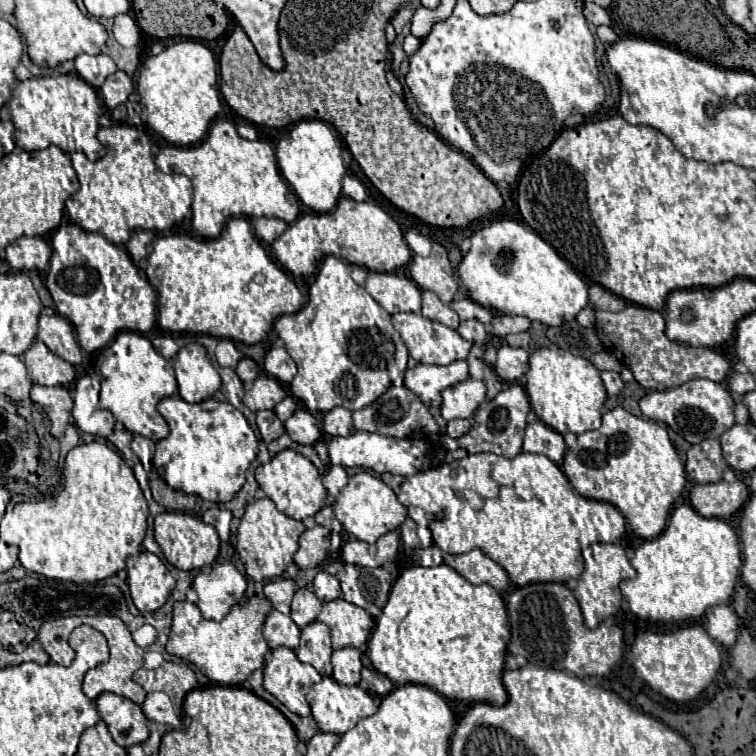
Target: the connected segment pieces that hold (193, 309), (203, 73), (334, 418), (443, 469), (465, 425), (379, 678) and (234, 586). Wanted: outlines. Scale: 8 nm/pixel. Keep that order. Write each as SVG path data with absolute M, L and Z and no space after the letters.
M231 218L223 234L215 240L197 240L187 234L159 236L149 254L147 278L159 292L159 324L171 332L195 332L215 338L229 338L245 344L257 344L267 336L277 316L297 312L305 298L291 276L265 252L259 238L251 230L247 218Z
M182 39L167 46L161 54L146 58L139 68L136 89L143 104L141 118L144 124L175 146L191 146L201 142L207 136L211 120L221 110L217 60L199 40Z
M335 408L329 410L323 416L323 430L331 436L349 436L351 434L351 412L343 410L343 408Z
M489 452L469 454L461 460L405 478L397 498L413 520L417 514L427 516L433 542L443 552L463 554L479 546L485 556L507 572L509 582L515 586L533 582L565 584L571 578L579 578L584 570L583 548L593 542L615 542L625 534L625 516L613 504L589 500L573 492L565 474L543 454L521 452L515 458L503 458Z
M451 420L451 422L447 422L445 434L451 436L451 438L461 438L463 434L467 434L469 428L471 428L469 420Z
M363 668L359 686L369 694L377 694L377 696L385 696L393 690L393 682L385 674L379 674L377 670L369 670L369 668Z
M231 562L213 564L211 570L199 572L193 580L199 596L197 606L209 620L223 620L229 610L243 598L247 582Z

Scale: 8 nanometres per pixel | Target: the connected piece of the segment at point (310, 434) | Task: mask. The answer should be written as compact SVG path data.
M295 410L295 414L285 422L285 430L293 442L305 446L313 446L321 436L317 420L307 410Z

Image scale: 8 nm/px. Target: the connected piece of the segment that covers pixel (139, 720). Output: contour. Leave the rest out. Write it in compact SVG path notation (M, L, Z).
M103 692L95 702L99 716L107 722L107 728L119 746L129 748L147 740L147 718L139 704L111 692Z

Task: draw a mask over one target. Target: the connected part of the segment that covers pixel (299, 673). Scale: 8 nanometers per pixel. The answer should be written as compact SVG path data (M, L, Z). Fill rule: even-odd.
M283 646L269 654L263 668L263 688L299 716L311 714L305 696L321 678L323 676L311 664L299 662L295 652Z

